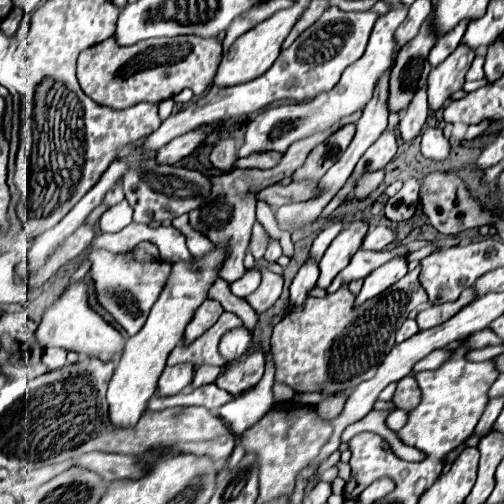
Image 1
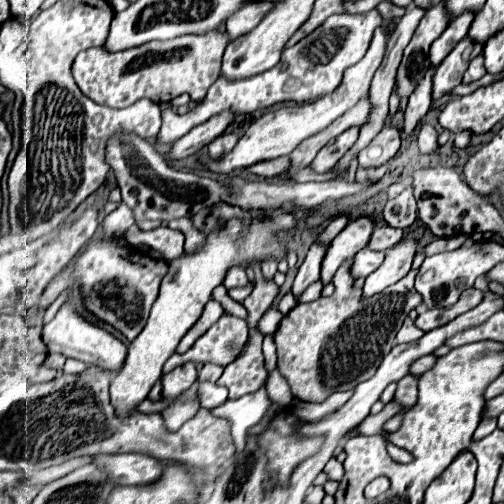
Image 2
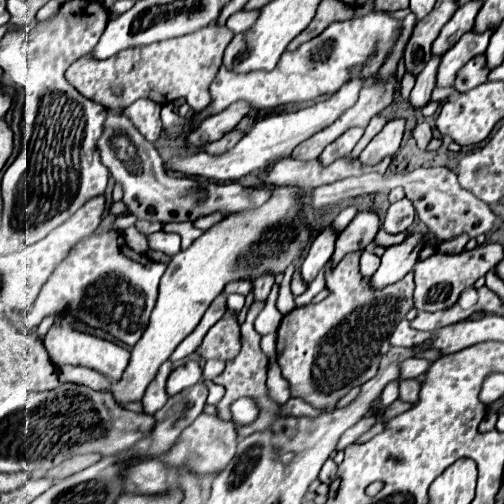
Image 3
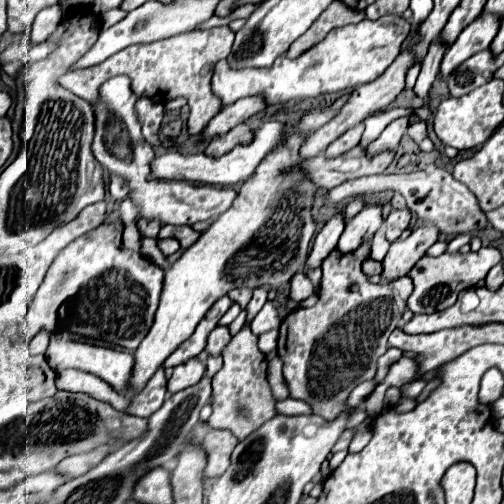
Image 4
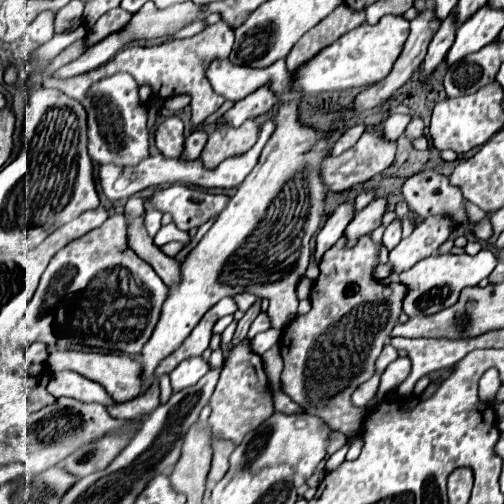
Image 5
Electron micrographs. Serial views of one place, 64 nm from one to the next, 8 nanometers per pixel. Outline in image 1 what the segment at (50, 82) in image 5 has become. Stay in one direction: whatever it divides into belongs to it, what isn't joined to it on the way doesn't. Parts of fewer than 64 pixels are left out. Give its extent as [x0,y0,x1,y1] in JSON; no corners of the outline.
[78,36,222,110]

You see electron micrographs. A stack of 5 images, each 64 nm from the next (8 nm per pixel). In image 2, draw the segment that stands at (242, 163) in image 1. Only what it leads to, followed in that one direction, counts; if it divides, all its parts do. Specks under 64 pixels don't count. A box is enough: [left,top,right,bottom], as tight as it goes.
[244,156,288,178]

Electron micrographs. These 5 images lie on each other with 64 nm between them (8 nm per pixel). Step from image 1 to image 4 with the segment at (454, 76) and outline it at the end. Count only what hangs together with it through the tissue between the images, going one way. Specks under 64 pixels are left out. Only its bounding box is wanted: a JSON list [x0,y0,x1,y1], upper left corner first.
[440,14,500,80]

